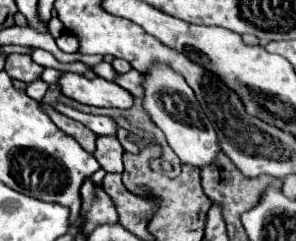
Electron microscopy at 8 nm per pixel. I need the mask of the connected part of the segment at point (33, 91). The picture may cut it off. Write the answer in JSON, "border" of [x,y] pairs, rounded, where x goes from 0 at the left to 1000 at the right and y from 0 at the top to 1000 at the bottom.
{"border":[[[122,328],[122,336],[108,336],[108,344],[95,344],[95,361],[88,361],[88,386],[95,386],[95,402],[108,402],[108,411],[122,411],[122,419],[135,419],[135,411],[149,402],[149,386],[155,386],[155,369],[162,369],[162,353],[155,353],[149,336],[135,336],[135,328]]]}

